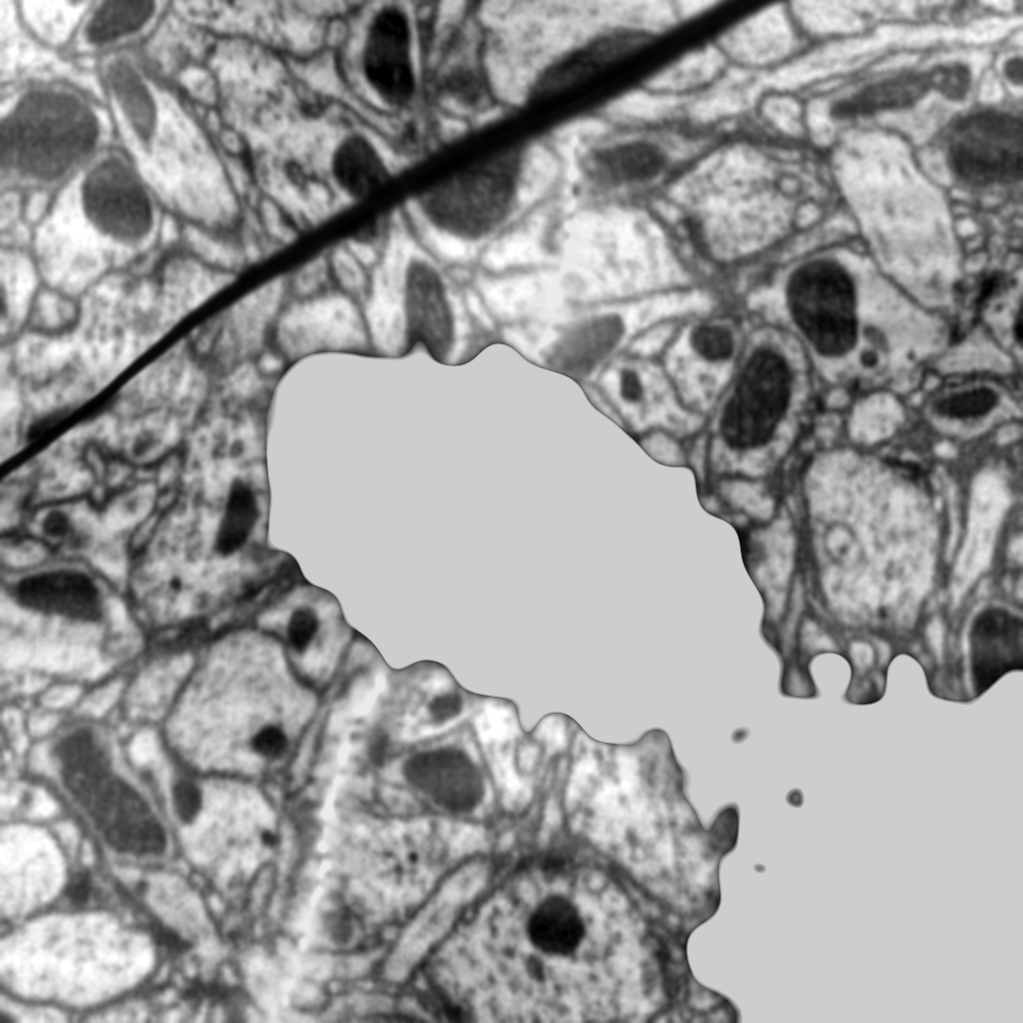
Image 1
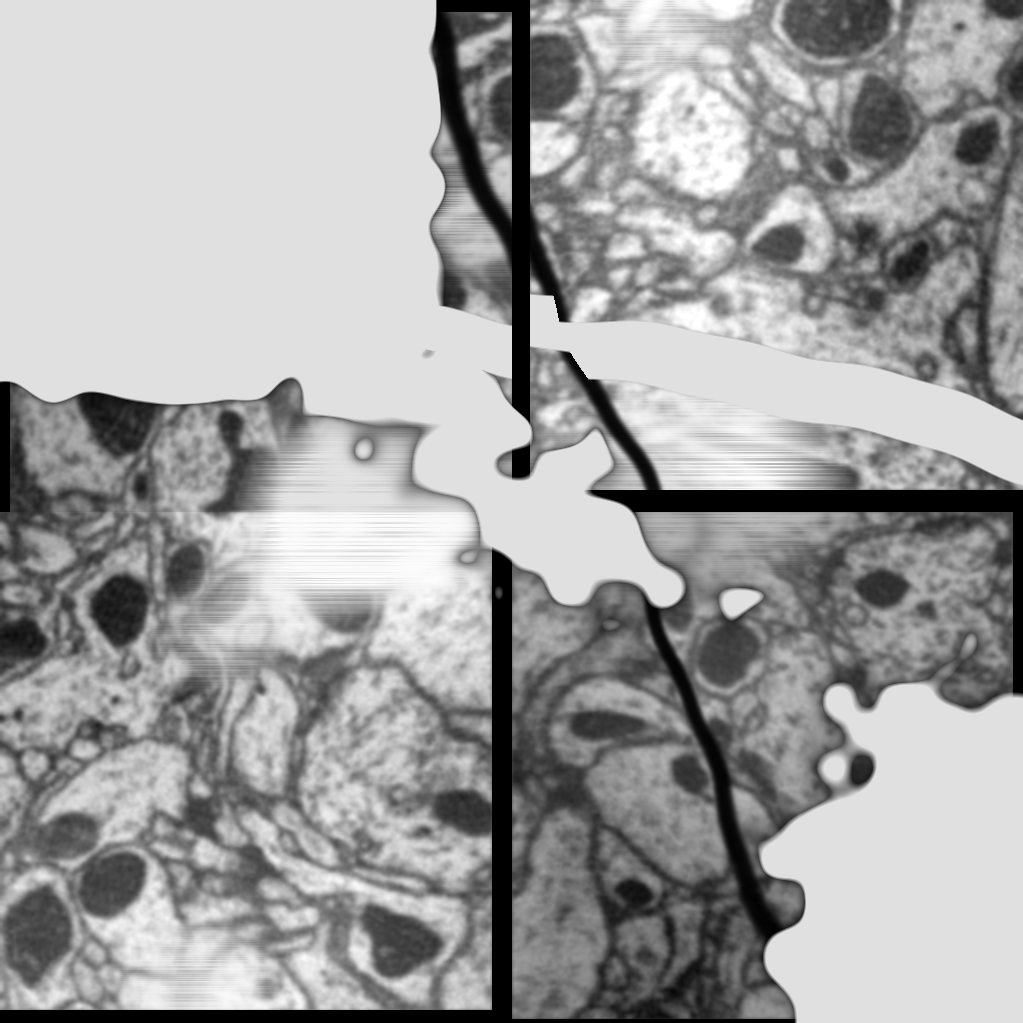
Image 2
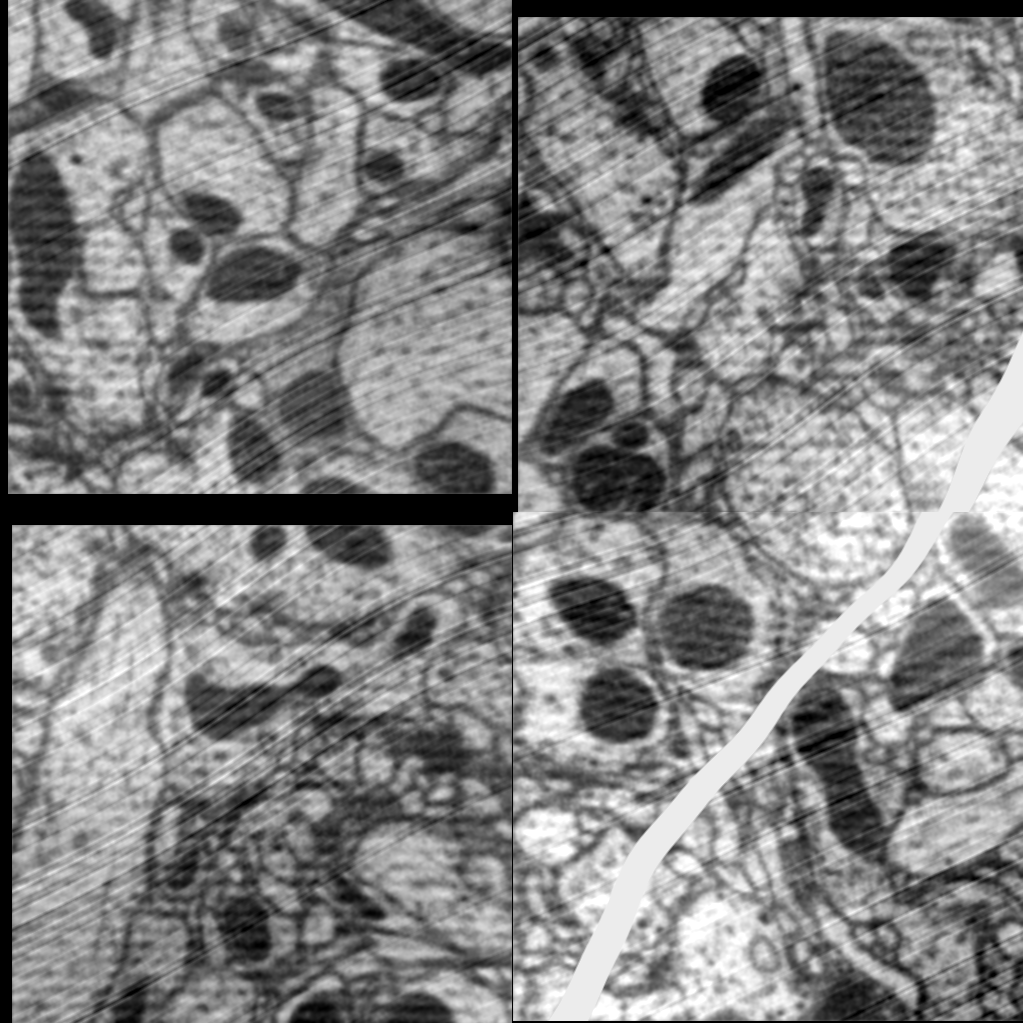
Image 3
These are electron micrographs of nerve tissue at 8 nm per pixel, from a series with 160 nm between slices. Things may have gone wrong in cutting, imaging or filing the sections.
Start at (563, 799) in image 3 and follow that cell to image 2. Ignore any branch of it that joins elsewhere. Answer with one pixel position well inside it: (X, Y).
(449, 164)

